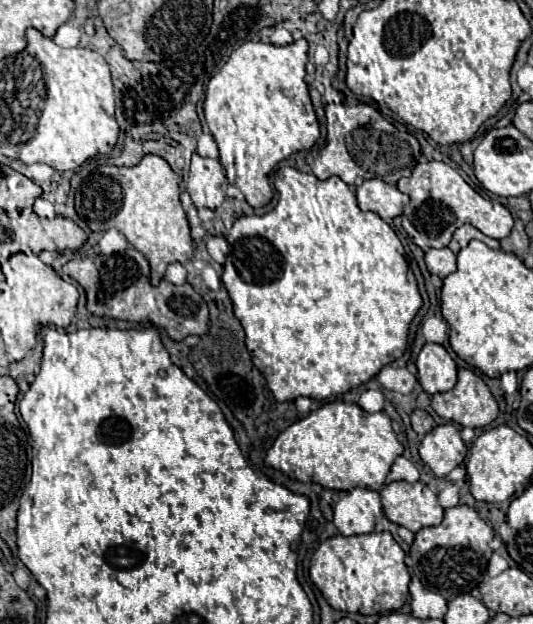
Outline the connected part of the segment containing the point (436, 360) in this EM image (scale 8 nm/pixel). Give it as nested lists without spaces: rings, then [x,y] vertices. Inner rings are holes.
[[[425,343],[417,357],[419,385],[429,393],[449,391],[457,383],[457,367],[443,345]]]

